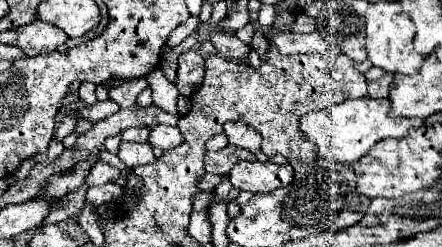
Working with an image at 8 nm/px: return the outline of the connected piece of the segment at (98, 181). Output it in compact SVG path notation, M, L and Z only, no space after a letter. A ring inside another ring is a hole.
M95 163L89 177L87 177L87 185L105 185L105 183L113 183L117 181L121 175L119 169L107 165L107 163Z

